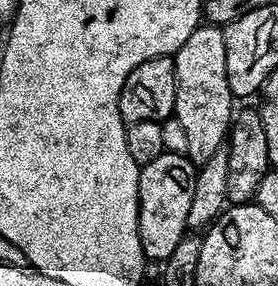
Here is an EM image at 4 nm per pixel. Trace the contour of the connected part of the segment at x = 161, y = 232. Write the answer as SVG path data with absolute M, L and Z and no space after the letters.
M162 151L139 169L139 236L144 260L166 261L188 234L189 205L193 202L193 185L197 167L186 155Z

